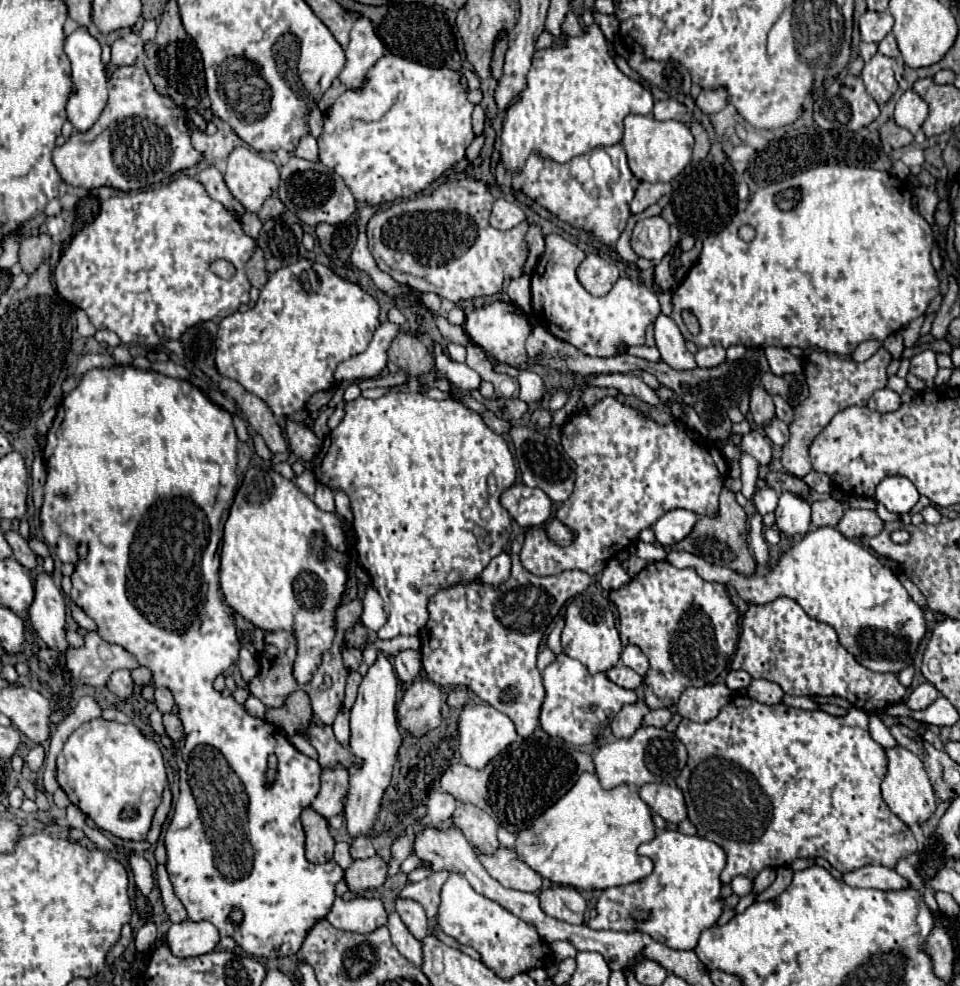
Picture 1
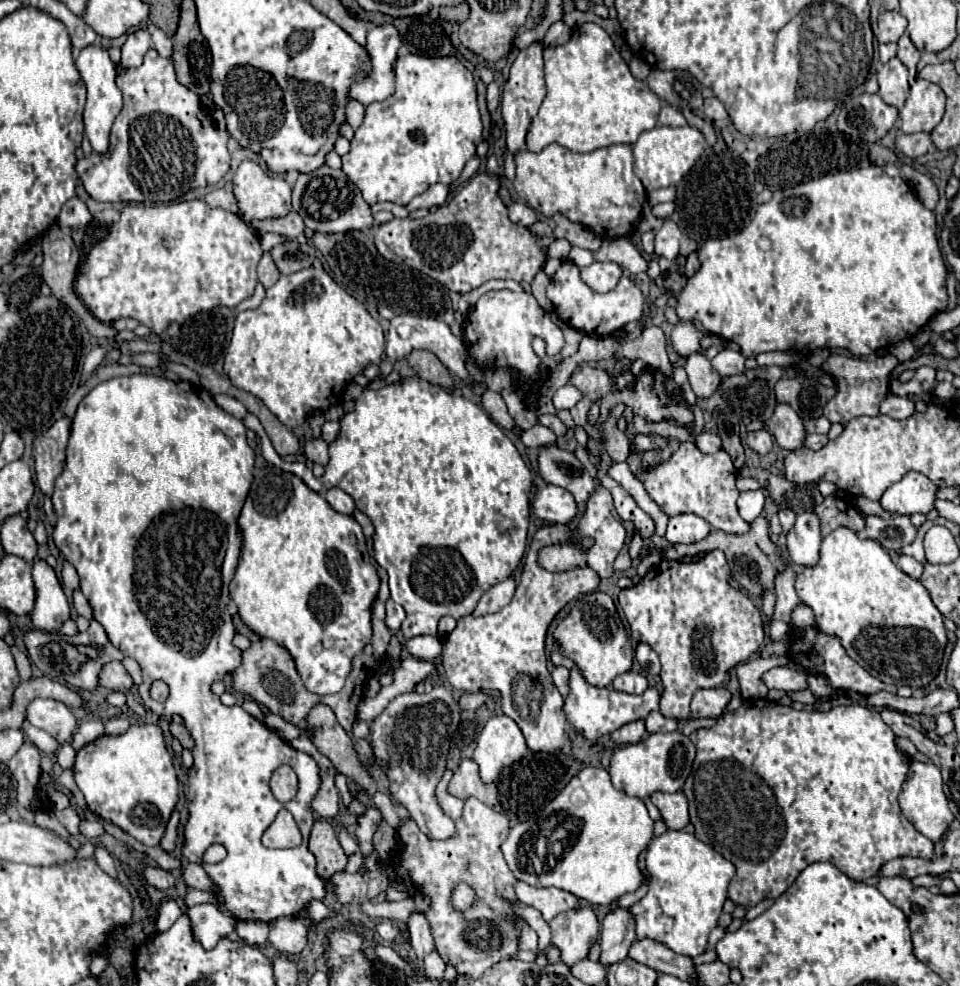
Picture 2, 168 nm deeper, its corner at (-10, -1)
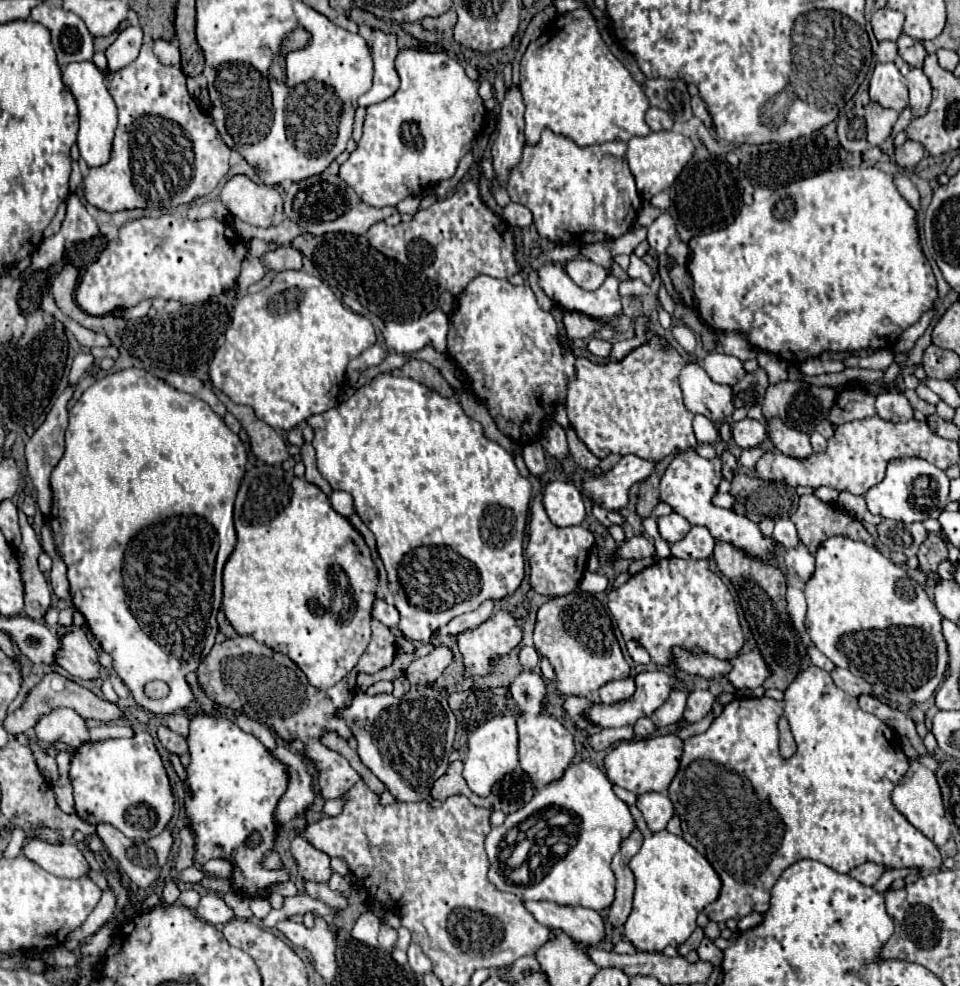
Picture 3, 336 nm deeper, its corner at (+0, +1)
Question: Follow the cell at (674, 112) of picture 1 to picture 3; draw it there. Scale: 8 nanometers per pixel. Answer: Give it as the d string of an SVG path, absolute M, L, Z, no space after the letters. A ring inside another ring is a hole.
M651 107L647 111L647 117L645 117L647 125L651 127L651 131L663 131L663 129L671 129L673 127L673 121L669 115L665 115L665 111L657 109L657 107Z

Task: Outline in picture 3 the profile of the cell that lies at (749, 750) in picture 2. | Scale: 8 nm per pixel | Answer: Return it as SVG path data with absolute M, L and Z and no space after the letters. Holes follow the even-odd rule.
M809 667L807 671L803 671L801 675L797 675L797 679L791 683L791 687L783 693L783 701L775 701L775 699L769 699L769 697L761 697L761 699L753 699L753 697L739 697L739 699L733 699L725 709L723 713L711 723L711 727L701 733L701 735L695 735L695 737L689 737L685 741L685 751L683 751L683 757L681 757L681 765L679 765L679 771L673 779L673 783L669 785L669 799L675 807L675 813L681 817L681 829L683 829L683 839L693 845L697 851L701 851L709 863L713 865L713 869L717 871L719 879L721 879L721 895L717 901L709 903L703 913L711 919L711 921L727 921L727 919L741 919L745 915L749 915L751 911L761 911L765 913L769 909L769 903L771 903L771 887L773 883L781 877L781 873L801 861L801 859L815 859L815 861L821 861L825 863L827 867L831 867L833 871L837 873L845 873L865 861L871 861L871 863L877 863L877 865L883 865L887 869L921 869L921 871L933 871L941 865L941 855L939 855L939 849L919 831L915 829L905 815L901 815L893 801L891 801L891 793L895 789L895 785L899 783L899 779L907 773L909 769L909 759L905 757L903 749L901 749L901 741L899 737L875 715L871 713L865 713L857 707L857 699L847 695L843 689L839 689L835 683L833 683L833 677L819 669L819 667ZM779 717L787 717L789 721L789 727L791 727L791 733L795 737L795 743L797 743L797 751L793 757L789 759L783 759L781 753L779 753L779 747L777 747L777 719Z

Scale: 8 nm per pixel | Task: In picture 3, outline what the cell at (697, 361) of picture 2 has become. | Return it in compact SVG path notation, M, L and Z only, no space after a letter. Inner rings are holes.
M697 363L681 371L681 391L687 409L695 415L705 415L713 423L723 423L733 415L733 389L713 383Z

